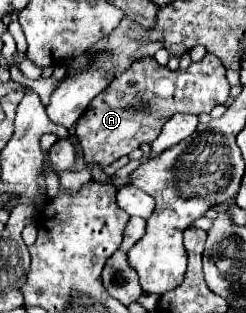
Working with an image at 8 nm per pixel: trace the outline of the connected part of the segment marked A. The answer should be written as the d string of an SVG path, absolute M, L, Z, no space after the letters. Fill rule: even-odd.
M205 54L205 58L201 62L193 62L187 70L175 70L171 72L169 68L163 68L155 62L155 58L145 58L141 62L133 62L131 70L125 70L123 74L119 74L87 108L87 112L79 118L77 126L75 126L75 134L79 138L79 146L83 148L83 156L85 162L95 164L99 168L109 166L111 162L115 162L121 156L127 156L129 152L133 152L135 148L139 148L143 142L151 144L159 134L163 124L177 112L183 114L209 114L215 106L225 104L227 96L229 96L229 82L225 78L225 66L223 62L213 56L213 54ZM139 100L147 100L151 104L149 112L137 112L133 110L133 106Z

